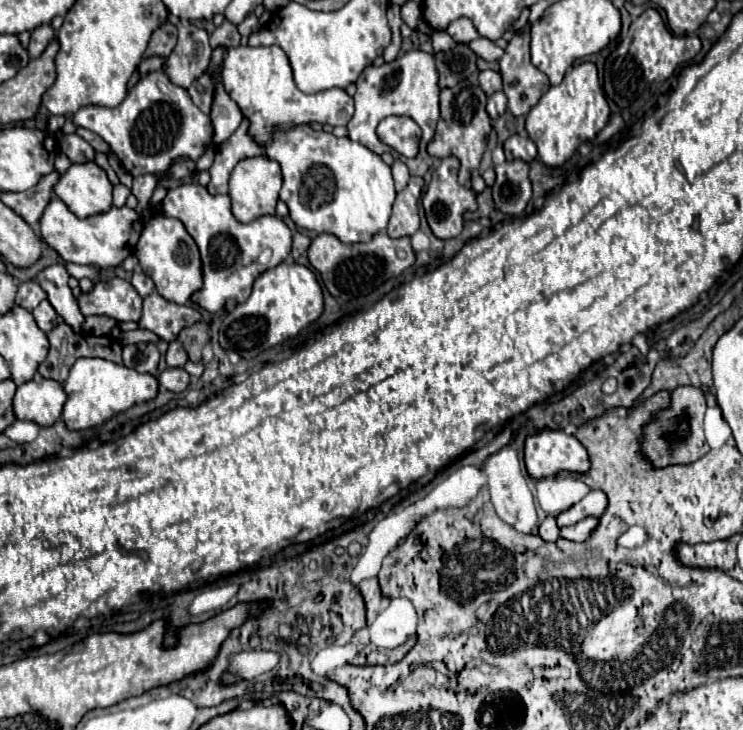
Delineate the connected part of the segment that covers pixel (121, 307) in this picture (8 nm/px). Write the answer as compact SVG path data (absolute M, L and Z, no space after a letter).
M113 277L109 281L97 281L91 291L77 297L83 315L107 315L115 321L139 321L141 297L131 283Z

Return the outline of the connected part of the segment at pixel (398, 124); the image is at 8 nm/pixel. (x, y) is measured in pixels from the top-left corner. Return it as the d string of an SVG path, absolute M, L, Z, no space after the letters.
M385 117L379 123L379 139L405 157L419 153L421 127L411 117Z

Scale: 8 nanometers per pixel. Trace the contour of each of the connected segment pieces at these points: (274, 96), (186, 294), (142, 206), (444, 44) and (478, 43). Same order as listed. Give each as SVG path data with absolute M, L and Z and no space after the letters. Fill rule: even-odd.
M235 47L235 49L227 49L227 57L221 63L221 79L225 85L225 91L229 93L229 97L239 105L241 113L249 119L251 127L249 133L259 141L259 143L267 143L269 141L269 131L273 127L291 127L291 125L303 125L303 123L311 123L317 121L321 125L347 125L349 119L353 117L353 97L349 97L343 89L327 89L327 91L319 91L319 93L303 93L297 89L295 81L293 81L293 71L291 65L287 61L287 55L283 53L283 49L279 47Z
M157 215L147 221L139 243L135 247L135 255L143 267L143 273L149 275L155 281L157 293L165 297L171 303L187 303L191 293L201 289L203 277L201 277L201 259L199 259L199 249L193 241L193 237L187 233L183 223L173 217ZM177 249L189 249L189 251L177 251Z
M143 175L143 177L133 179L131 193L137 197L138 205L135 210L141 217L143 217L157 183L159 183L159 177L155 177L155 175Z
M433 31L431 39L433 39L433 51L435 53L441 53L441 51L447 51L447 49L455 47L453 39L445 31Z
M479 37L479 39L471 41L469 47L471 47L479 57L483 57L485 61L495 61L495 59L499 59L499 57L502 57L504 54L504 49L497 47L493 41L489 41L489 39L485 39L485 37Z

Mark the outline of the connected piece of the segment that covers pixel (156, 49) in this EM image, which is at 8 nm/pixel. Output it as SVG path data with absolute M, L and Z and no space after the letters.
M165 23L151 35L151 41L149 41L149 47L145 51L145 57L153 57L153 55L169 57L171 51L175 49L175 43L177 43L177 39L175 39L175 25Z

